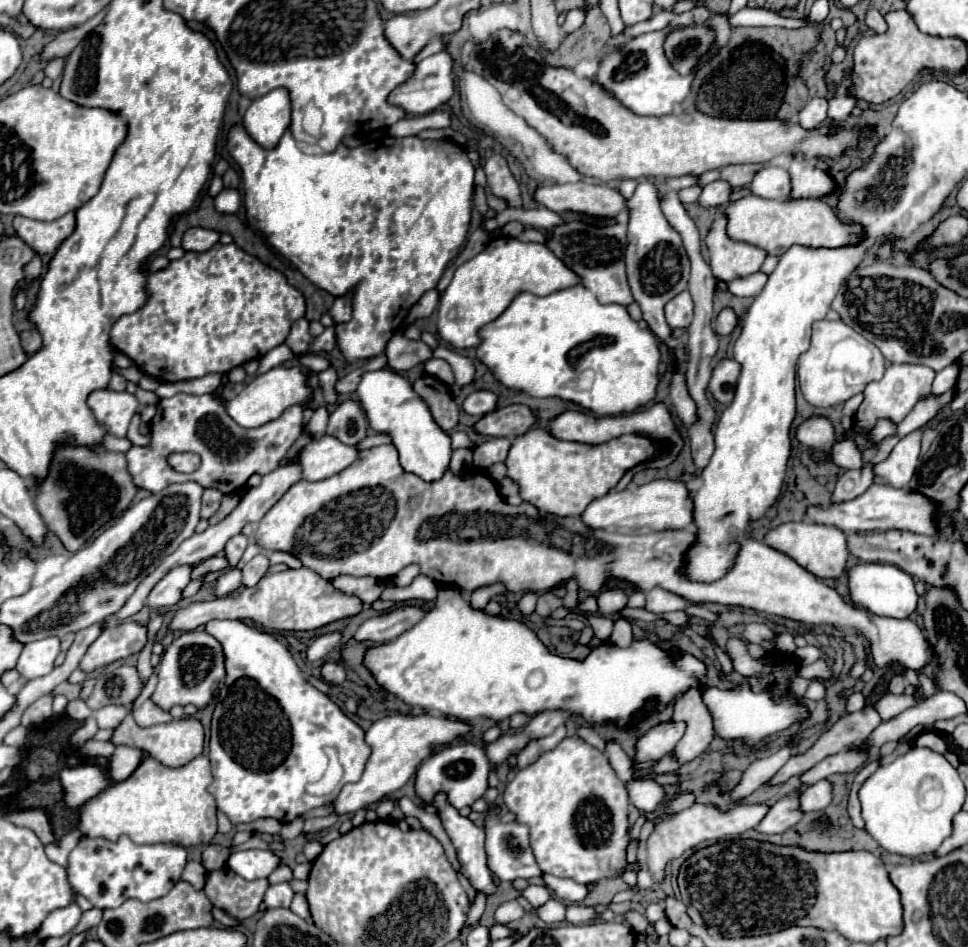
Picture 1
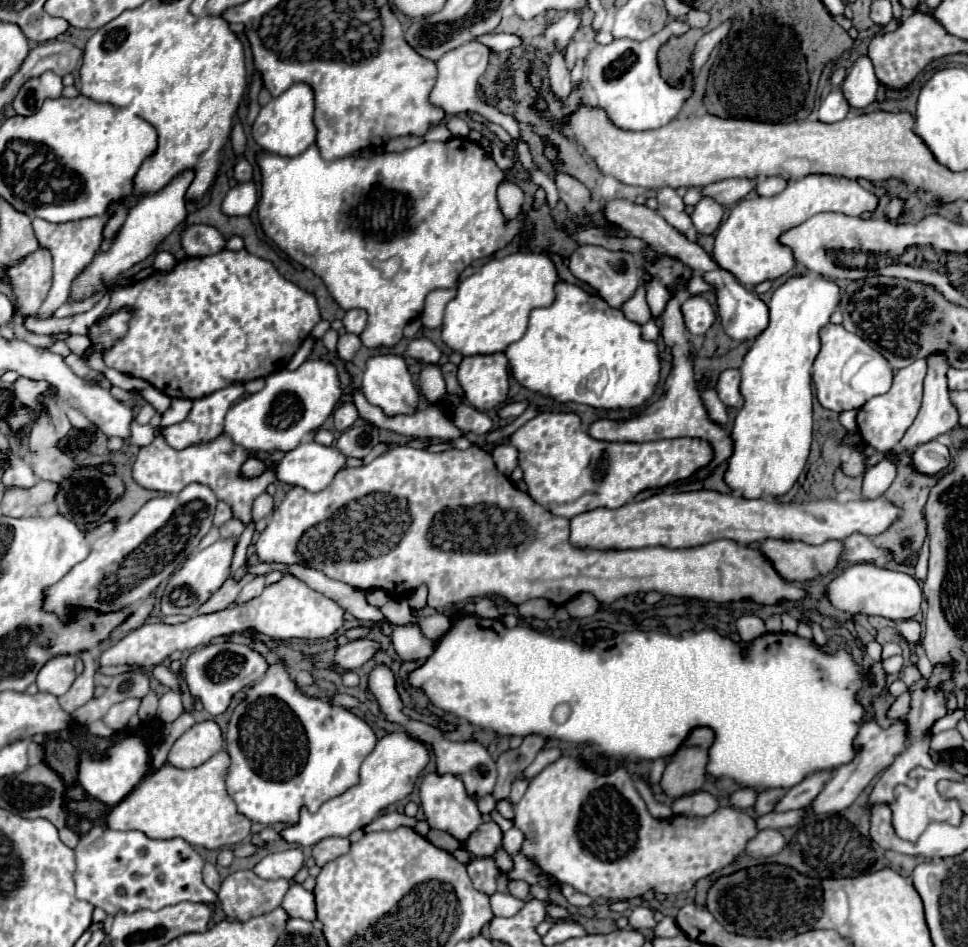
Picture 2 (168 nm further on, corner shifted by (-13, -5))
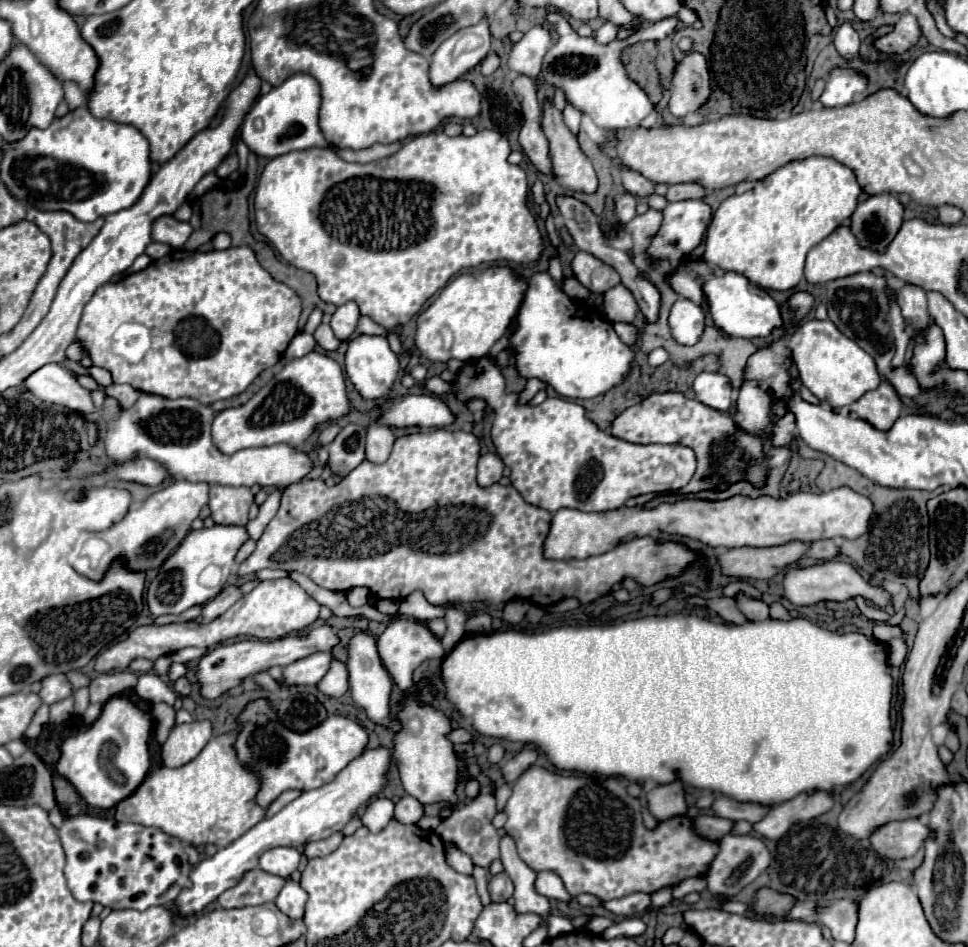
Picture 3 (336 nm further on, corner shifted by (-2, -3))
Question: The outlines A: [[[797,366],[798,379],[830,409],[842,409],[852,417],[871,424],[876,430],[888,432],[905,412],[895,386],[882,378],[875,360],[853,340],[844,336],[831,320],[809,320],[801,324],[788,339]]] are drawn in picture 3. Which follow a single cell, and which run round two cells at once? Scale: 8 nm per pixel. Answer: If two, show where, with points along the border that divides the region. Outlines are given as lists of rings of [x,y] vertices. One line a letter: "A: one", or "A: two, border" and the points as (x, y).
A: two, border (882, 378), (873, 389), (856, 399), (846, 409)

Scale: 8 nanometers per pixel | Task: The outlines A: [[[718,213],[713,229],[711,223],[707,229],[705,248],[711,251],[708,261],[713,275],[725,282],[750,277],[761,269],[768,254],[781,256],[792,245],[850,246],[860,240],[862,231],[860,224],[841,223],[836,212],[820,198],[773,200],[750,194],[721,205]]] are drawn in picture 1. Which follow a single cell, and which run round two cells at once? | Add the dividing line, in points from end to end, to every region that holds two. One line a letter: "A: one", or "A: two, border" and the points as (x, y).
A: two, border (719, 214), (726, 219), (725, 231), (729, 237), (758, 246), (768, 253)

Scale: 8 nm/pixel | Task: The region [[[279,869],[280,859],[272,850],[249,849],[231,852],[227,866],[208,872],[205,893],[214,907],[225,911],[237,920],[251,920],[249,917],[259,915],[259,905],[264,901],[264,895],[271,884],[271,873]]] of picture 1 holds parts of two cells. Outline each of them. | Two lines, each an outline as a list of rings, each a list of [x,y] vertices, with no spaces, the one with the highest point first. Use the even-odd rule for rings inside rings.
[[[237,850],[231,852],[227,866],[247,881],[271,879],[275,867],[277,869],[280,867],[280,859],[272,850]]]
[[[225,866],[208,872],[204,890],[214,907],[234,919],[249,921],[251,915],[259,915],[259,905],[270,884],[268,878],[247,881]]]

